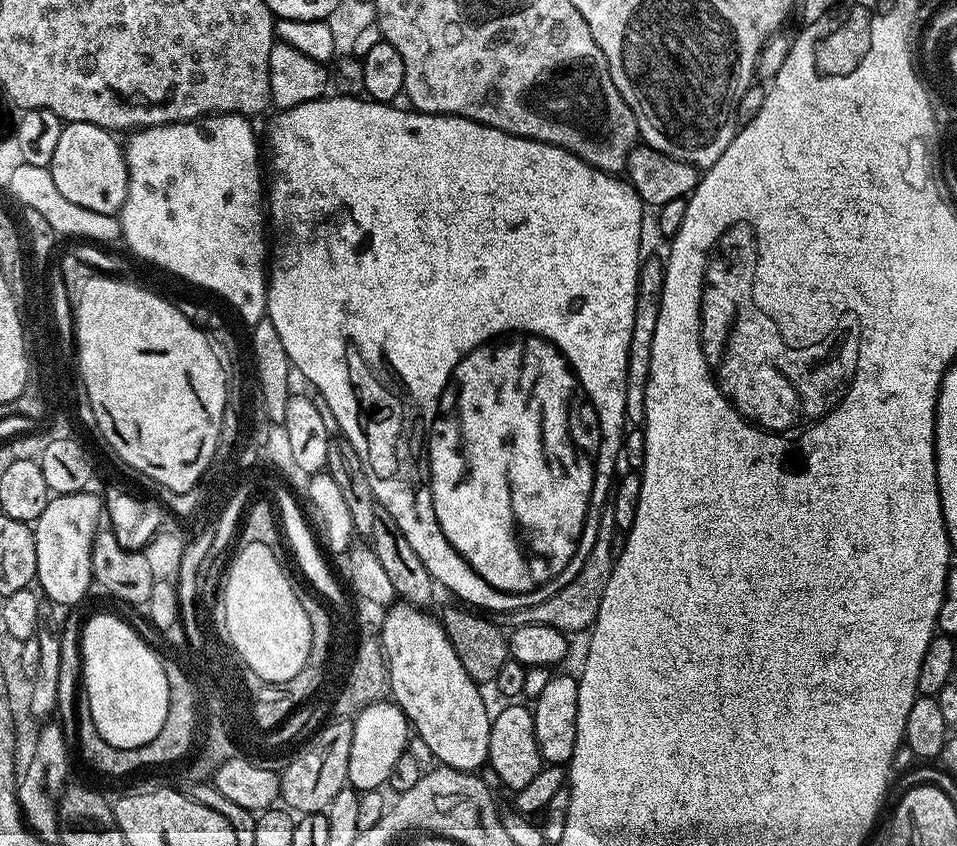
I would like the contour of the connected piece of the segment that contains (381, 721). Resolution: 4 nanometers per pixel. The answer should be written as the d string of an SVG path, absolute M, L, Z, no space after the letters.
M382 700L366 706L352 720L354 730L354 742L350 742L350 770L348 771L348 784L358 793L375 792L383 789L390 778L390 770L394 770L394 762L402 758L402 754L408 750L410 739L410 725L406 714L395 702Z

